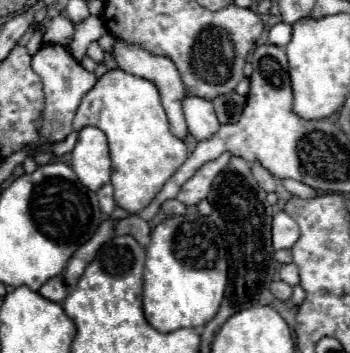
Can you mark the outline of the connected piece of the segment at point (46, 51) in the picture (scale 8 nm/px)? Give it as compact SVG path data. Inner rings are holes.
M44 44L32 56L32 68L42 78L44 84L44 110L42 110L42 126L40 126L44 144L62 142L72 132L72 120L80 106L82 96L94 88L98 78L94 72L88 72L62 44Z

